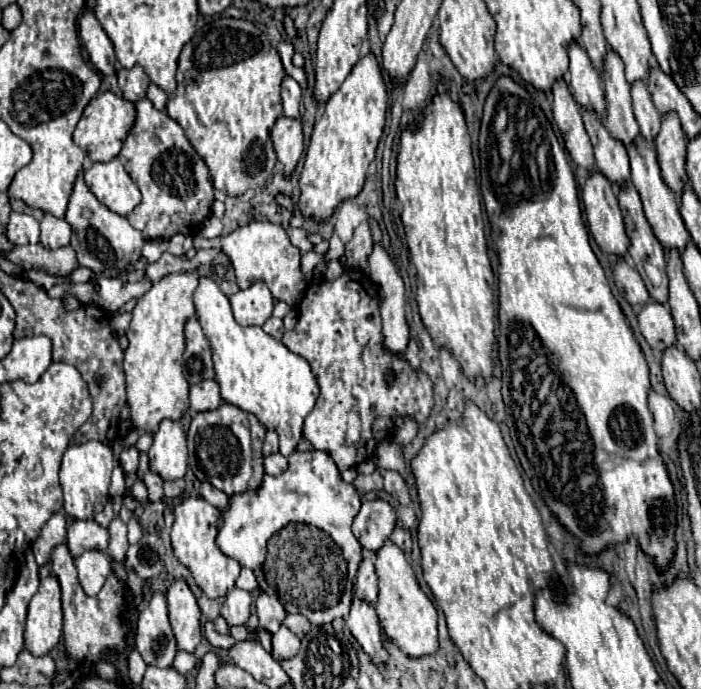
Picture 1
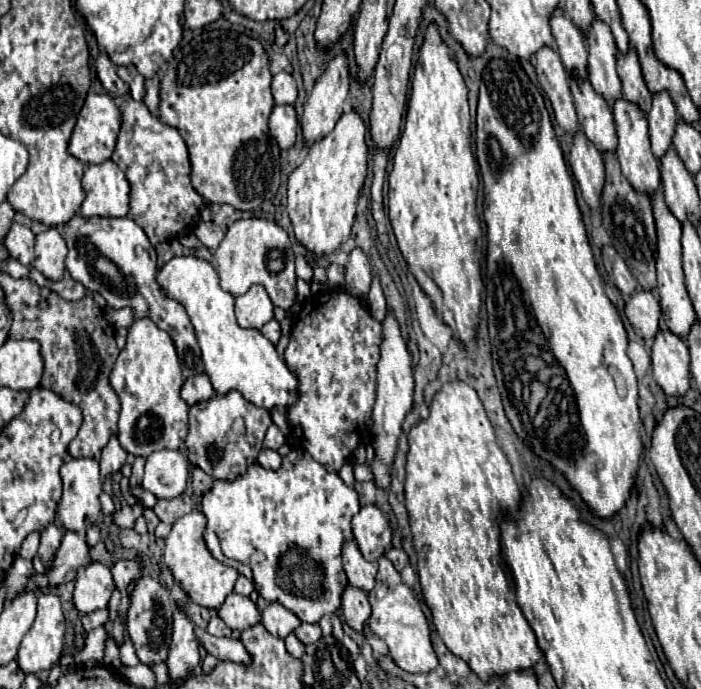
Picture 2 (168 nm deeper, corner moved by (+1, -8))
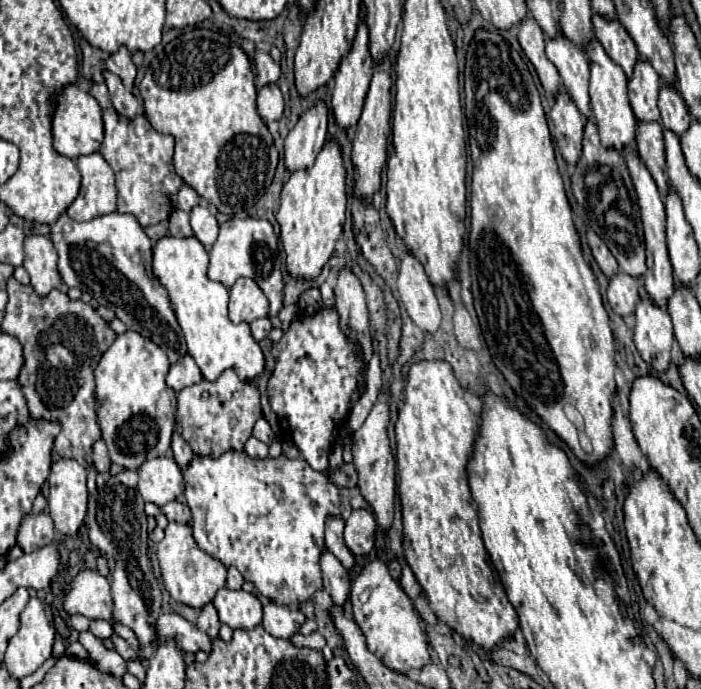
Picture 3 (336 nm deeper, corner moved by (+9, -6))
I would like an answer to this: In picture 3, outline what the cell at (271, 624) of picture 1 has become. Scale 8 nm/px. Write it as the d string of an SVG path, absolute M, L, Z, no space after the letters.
M267 603L263 607L263 627L273 637L289 639L299 631L303 623L305 623L305 615L299 609L277 605L277 603Z

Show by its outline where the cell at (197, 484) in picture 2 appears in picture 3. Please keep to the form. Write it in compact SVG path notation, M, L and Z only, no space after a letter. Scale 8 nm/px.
M173 431L173 457L175 457L179 467L185 467L193 457L193 451L191 451L189 443L177 431Z

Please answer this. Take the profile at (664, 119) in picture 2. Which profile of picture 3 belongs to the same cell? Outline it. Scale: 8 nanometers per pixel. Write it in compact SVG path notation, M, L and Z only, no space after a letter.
M637 59L633 67L633 77L627 83L629 101L633 113L639 121L657 121L659 107L657 107L657 89L661 87L661 77L651 67L649 61Z

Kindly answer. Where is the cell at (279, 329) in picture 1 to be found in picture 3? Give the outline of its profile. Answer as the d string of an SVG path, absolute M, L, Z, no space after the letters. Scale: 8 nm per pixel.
M265 317L265 319L257 319L251 323L251 335L255 337L255 341L261 341L269 335L271 331L271 321Z

